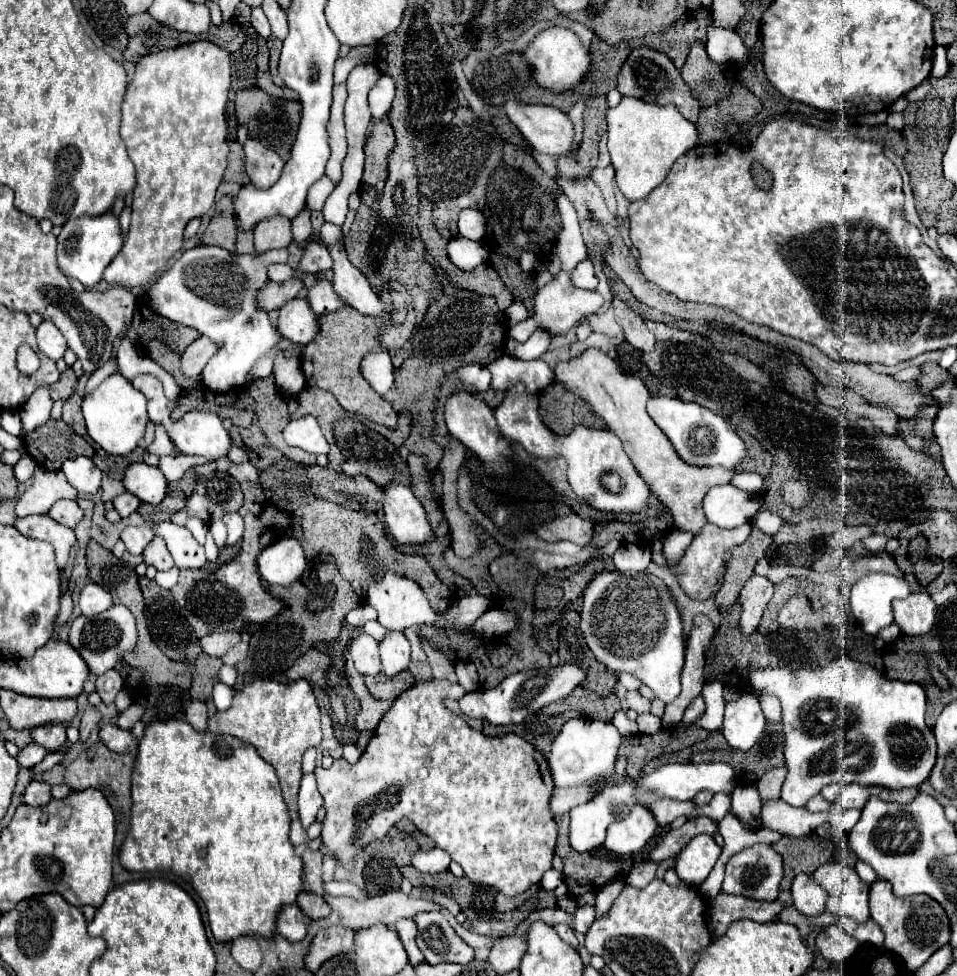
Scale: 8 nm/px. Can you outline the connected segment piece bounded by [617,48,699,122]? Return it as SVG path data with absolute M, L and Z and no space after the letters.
M635 48L617 74L617 88L623 96L637 96L643 98L645 102L657 102L657 104L675 104L687 120L697 122L699 102L691 96L691 90L685 84L681 72L677 72L671 58L665 56L663 52L657 52L653 48Z

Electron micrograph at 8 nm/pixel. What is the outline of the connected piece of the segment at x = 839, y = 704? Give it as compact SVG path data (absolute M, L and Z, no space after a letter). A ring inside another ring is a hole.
M849 656L835 658L809 670L749 670L747 682L747 688L743 690L745 694L757 698L769 694L781 702L787 768L781 800L789 806L805 806L807 800L817 796L823 786L835 782L857 782L863 786L883 786L889 790L919 786L927 780L931 768L935 766L937 744L931 728L925 724L925 692L919 684L889 680L869 664L861 664ZM825 708L835 714L831 724L817 720L817 710ZM847 742L867 750L863 768L841 770L841 756L845 752L839 750L845 750Z

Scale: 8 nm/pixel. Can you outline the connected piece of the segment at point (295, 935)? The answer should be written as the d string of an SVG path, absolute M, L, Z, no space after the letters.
M297 904L285 906L285 910L281 910L281 918L277 920L277 932L289 942L301 942L307 936L307 926L309 918L301 914L301 908Z

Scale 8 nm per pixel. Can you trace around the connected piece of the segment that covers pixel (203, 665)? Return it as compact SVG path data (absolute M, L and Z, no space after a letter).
M205 652L199 654L199 658L195 660L195 674L193 674L193 686L189 690L193 700L205 702L209 708L209 714L215 712L213 700L211 700L211 688L219 682L219 668L223 666L221 658L213 658L207 656Z

